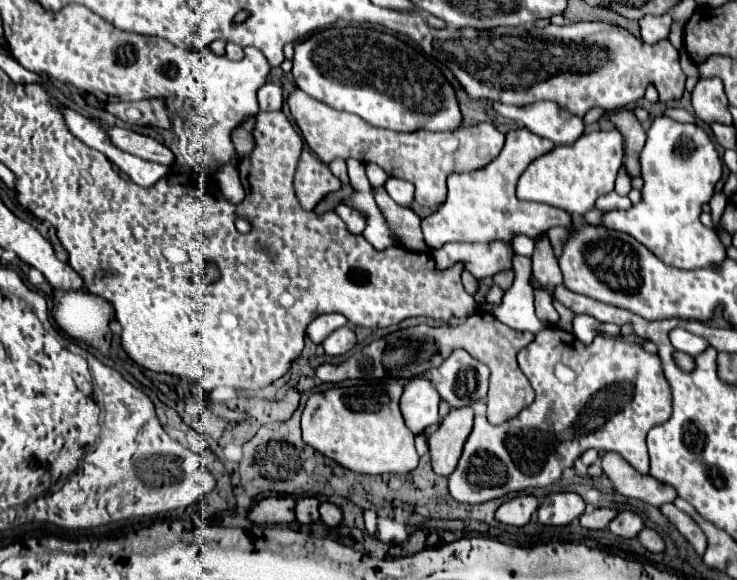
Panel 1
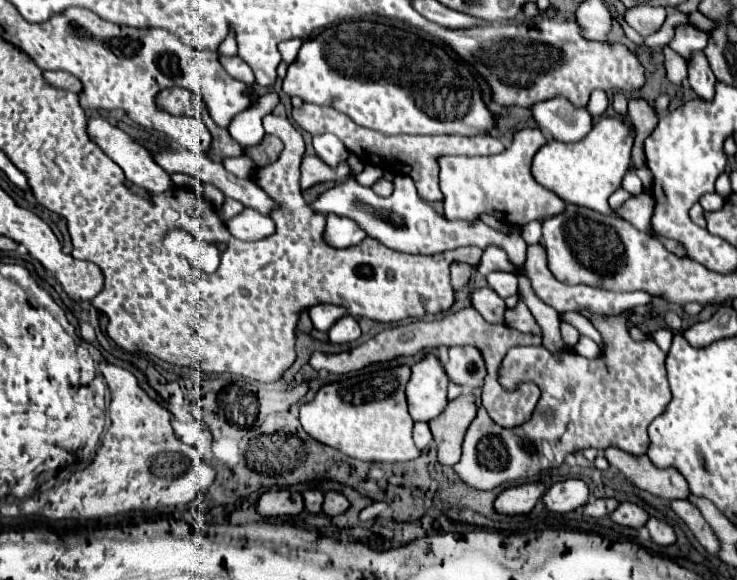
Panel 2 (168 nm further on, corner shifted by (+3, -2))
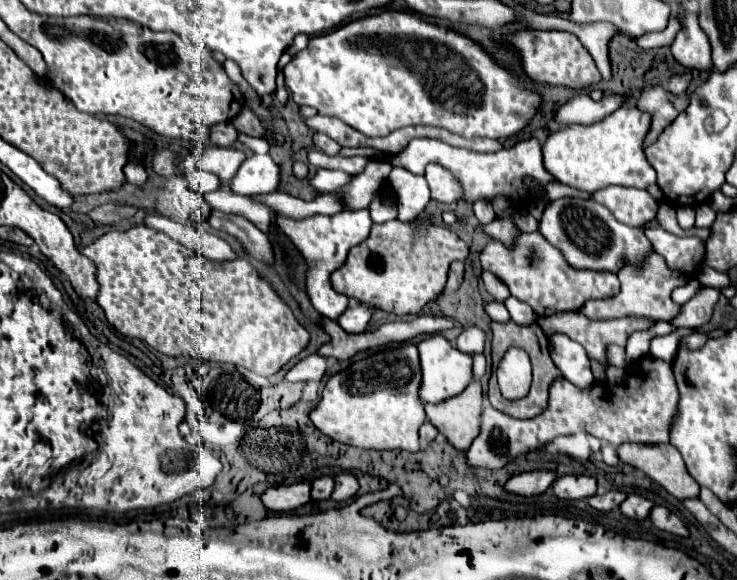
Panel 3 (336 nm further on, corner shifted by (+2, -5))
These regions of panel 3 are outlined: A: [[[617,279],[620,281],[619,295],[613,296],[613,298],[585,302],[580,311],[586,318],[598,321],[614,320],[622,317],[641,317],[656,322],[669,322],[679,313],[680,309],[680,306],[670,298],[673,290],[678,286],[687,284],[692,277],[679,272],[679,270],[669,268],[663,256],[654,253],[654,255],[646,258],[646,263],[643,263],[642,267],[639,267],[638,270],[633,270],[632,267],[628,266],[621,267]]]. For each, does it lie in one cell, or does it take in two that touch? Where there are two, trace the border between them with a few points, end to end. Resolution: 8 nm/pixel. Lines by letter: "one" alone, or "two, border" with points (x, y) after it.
A: one

